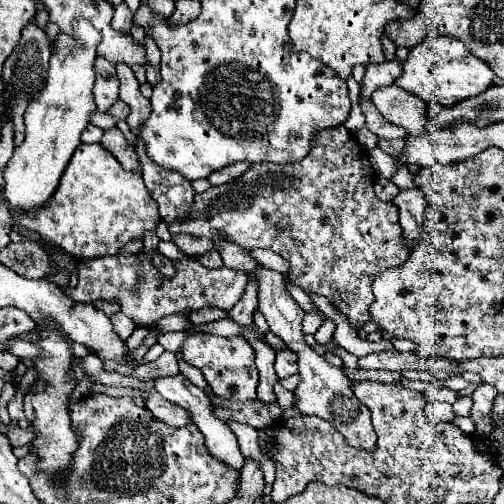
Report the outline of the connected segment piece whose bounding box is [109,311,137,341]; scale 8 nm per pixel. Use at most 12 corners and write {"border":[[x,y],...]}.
{"border":[[113,313],[115,333],[127,341],[137,327],[127,315]]}

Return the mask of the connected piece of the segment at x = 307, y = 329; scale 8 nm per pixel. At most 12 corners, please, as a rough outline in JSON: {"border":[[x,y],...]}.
{"border":[[306,313],[303,332],[314,335],[323,320],[313,313]]}

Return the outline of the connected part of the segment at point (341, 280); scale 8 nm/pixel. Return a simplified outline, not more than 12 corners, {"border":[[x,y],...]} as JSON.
{"border":[[343,125],[169,227],[267,247],[353,329],[409,249]]}

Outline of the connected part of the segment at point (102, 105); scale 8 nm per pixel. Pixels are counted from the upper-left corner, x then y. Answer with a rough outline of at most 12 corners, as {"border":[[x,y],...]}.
{"border":[[95,59],[97,111],[119,99],[119,79],[107,59]]}

